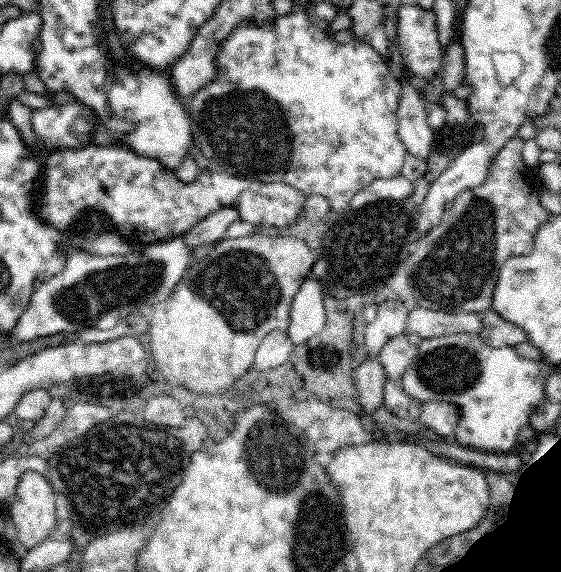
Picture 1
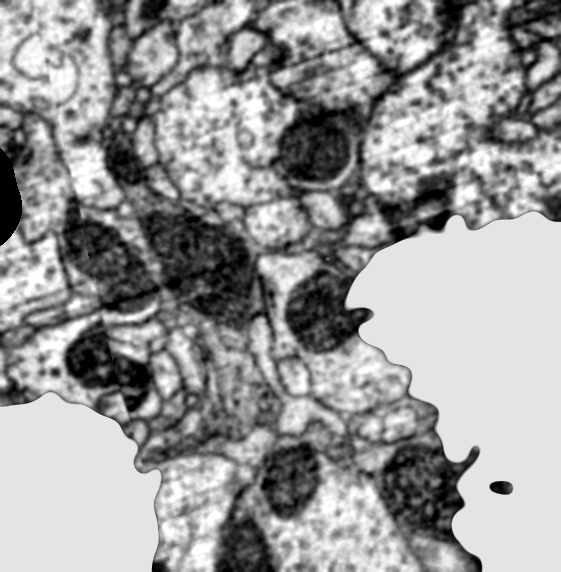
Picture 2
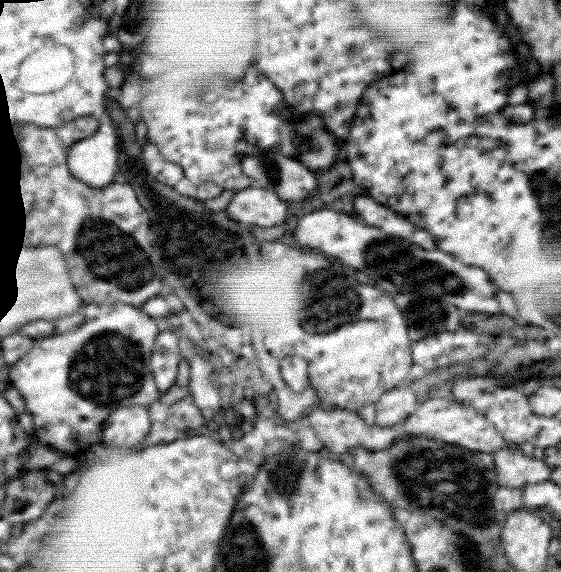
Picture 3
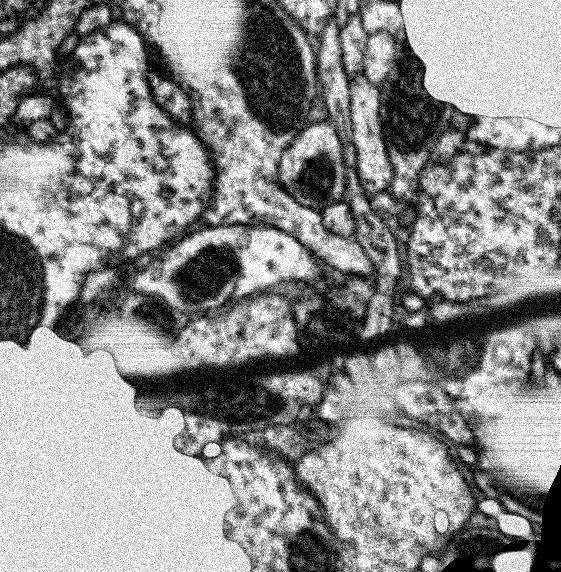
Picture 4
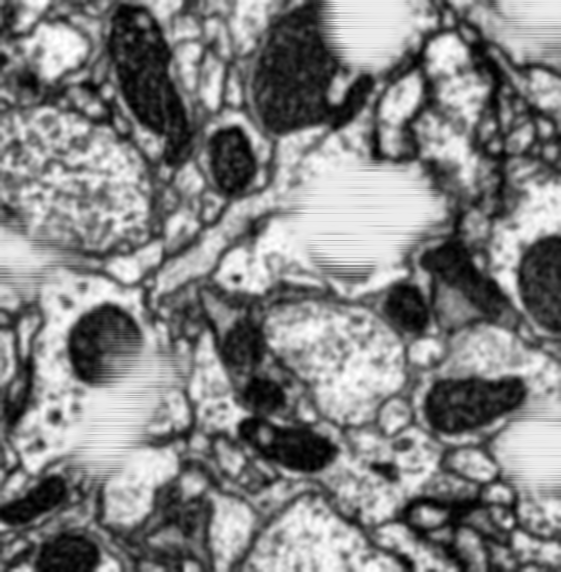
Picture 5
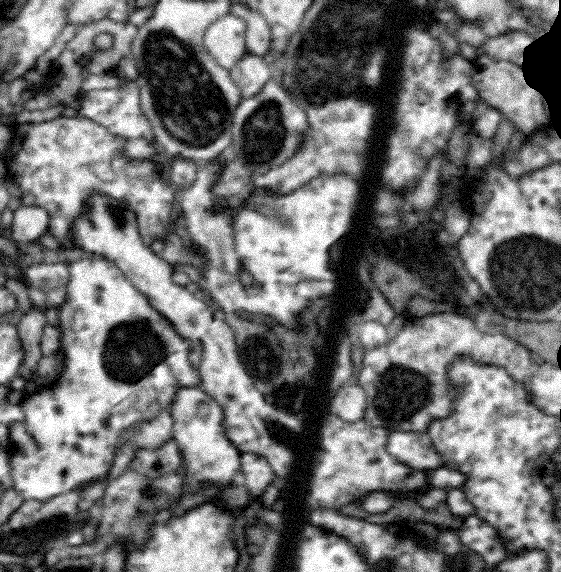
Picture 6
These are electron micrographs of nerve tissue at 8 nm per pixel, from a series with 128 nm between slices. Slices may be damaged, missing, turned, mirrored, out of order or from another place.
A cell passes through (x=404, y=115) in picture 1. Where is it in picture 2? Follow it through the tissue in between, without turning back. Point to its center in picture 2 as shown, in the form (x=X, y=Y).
(x=142, y=140)

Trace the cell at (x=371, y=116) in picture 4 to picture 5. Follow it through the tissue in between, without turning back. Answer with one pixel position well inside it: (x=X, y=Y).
(x=177, y=230)

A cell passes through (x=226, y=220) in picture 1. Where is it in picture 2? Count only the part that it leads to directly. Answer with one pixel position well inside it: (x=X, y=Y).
(x=324, y=213)

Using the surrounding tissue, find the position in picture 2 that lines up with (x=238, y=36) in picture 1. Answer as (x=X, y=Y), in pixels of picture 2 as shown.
(x=325, y=51)

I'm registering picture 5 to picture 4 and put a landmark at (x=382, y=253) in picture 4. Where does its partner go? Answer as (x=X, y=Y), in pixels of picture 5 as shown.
(x=183, y=244)

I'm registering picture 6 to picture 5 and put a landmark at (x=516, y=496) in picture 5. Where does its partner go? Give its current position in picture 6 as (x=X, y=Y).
(x=480, y=487)

